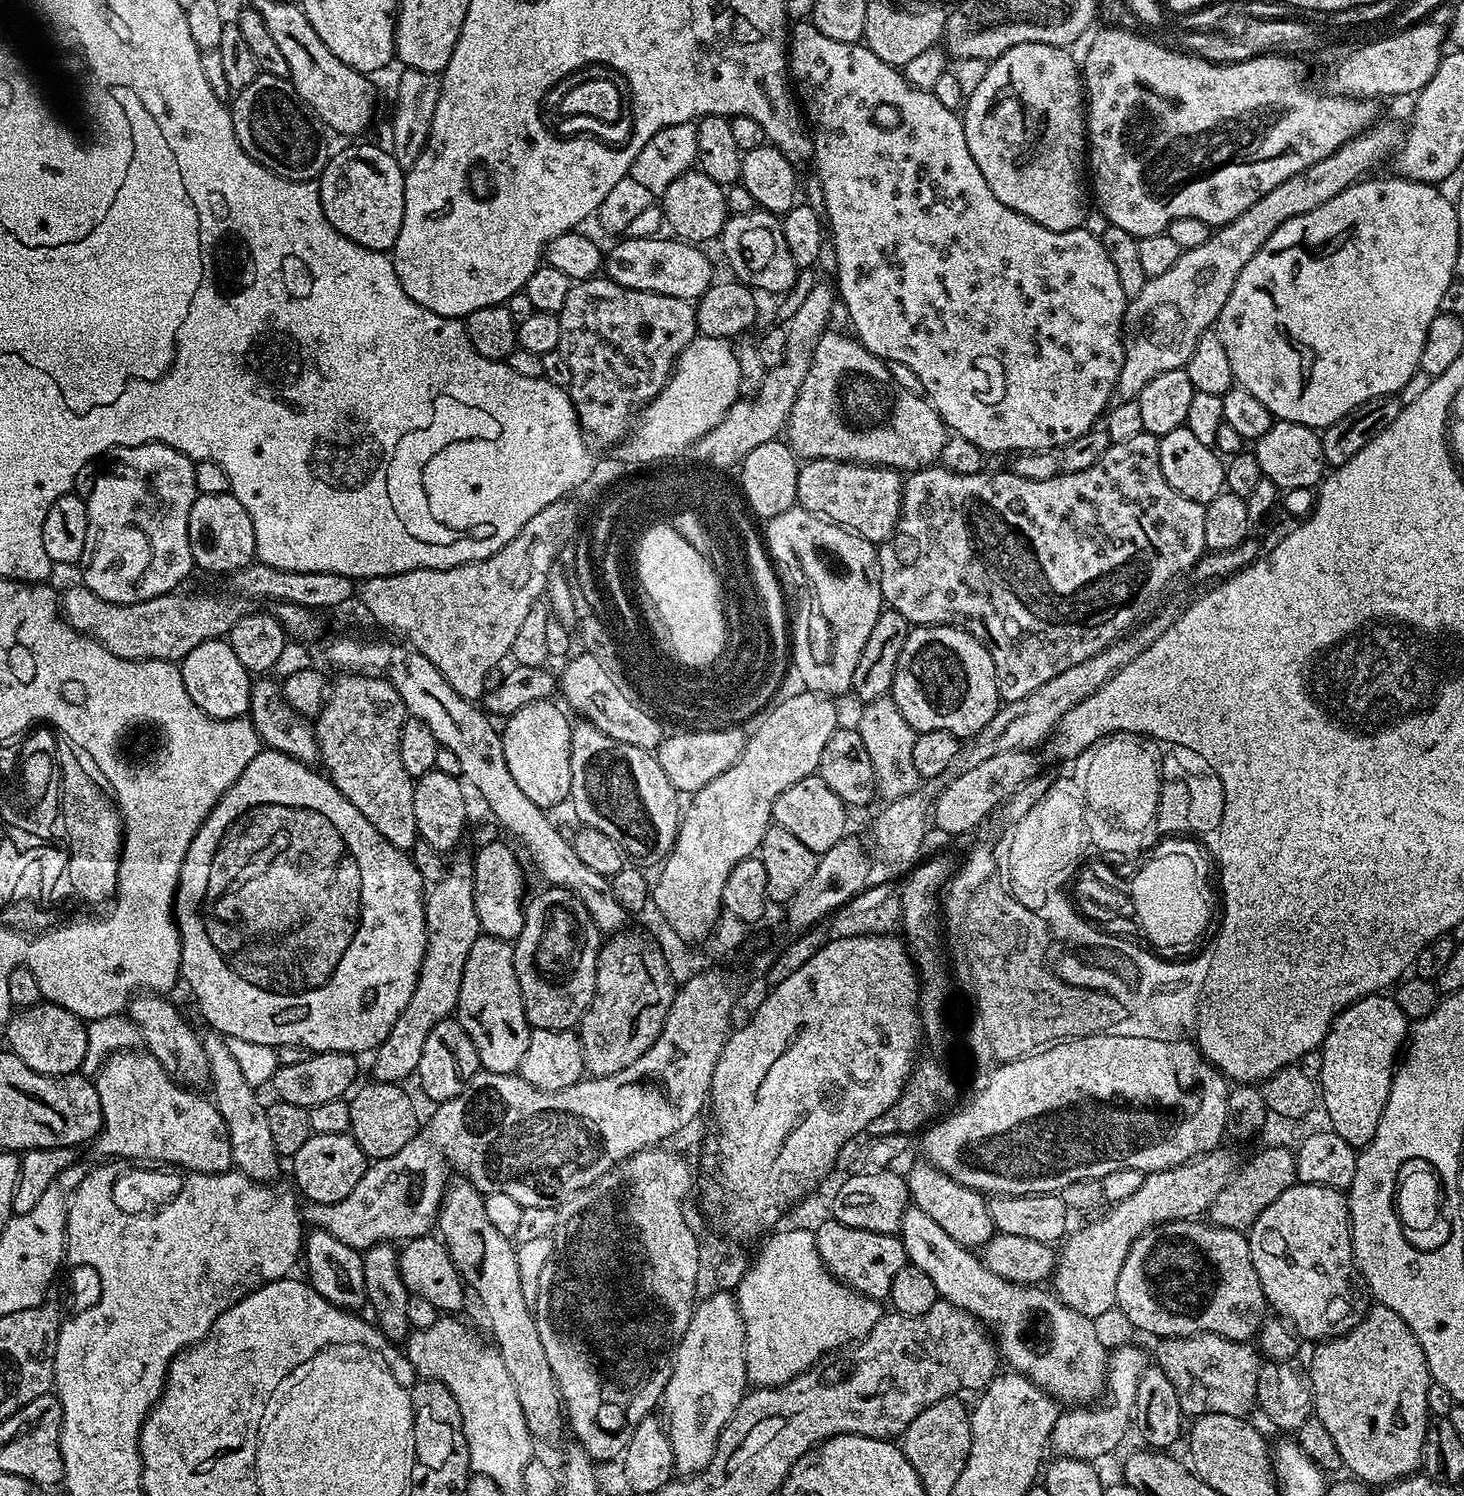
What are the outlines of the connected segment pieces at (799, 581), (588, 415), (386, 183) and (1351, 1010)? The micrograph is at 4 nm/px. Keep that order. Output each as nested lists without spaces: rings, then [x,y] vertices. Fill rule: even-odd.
[[[799,506],[767,517],[765,524],[768,525],[762,528],[762,539],[767,554],[781,585],[792,591],[791,607],[792,604],[796,607],[796,617],[790,620],[790,660],[794,672],[800,675],[804,683],[801,685],[807,691],[840,698],[851,689],[854,666],[862,658],[862,646],[866,646],[866,638],[870,638],[870,630],[874,630],[874,622],[878,622],[878,614],[885,607],[884,595],[880,593],[880,574],[876,570],[877,545]]]
[[[607,278],[573,283],[570,294],[566,294],[566,306],[558,315],[562,326],[559,351],[570,362],[568,397],[580,417],[580,427],[589,437],[603,441],[617,441],[629,435],[634,417],[666,386],[676,367],[676,357],[698,335],[693,301],[623,288]]]
[[[356,144],[353,148],[333,151],[328,165],[319,176],[320,205],[324,217],[346,238],[375,252],[388,252],[396,244],[404,217],[405,169],[395,155],[372,144]]]
[[[1373,994],[1355,1000],[1349,1008],[1340,1012],[1326,1034],[1320,1048],[1322,1074],[1318,1081],[1318,1096],[1322,1104],[1324,1100],[1324,1112],[1332,1123],[1329,1124],[1331,1131],[1336,1132],[1338,1138],[1346,1138],[1346,1142],[1350,1142],[1354,1149],[1359,1150],[1372,1141],[1374,1130],[1378,1130],[1378,1122],[1390,1094],[1394,1069],[1409,1036],[1409,1018],[1400,1009],[1396,999],[1388,994]]]

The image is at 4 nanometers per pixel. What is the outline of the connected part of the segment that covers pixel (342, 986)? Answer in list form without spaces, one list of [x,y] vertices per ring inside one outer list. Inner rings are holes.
[[[261,750],[242,770],[238,782],[226,790],[212,812],[202,822],[198,834],[186,850],[180,881],[176,887],[174,915],[180,932],[180,975],[188,983],[207,1027],[225,1038],[242,1042],[258,1042],[271,1048],[302,1046],[309,1053],[360,1052],[371,1053],[390,1034],[390,1026],[398,1022],[398,1014],[406,1010],[410,994],[414,994],[422,958],[426,954],[426,883],[415,868],[415,862],[405,849],[395,848],[328,779],[316,773],[315,767],[290,758],[281,752]]]

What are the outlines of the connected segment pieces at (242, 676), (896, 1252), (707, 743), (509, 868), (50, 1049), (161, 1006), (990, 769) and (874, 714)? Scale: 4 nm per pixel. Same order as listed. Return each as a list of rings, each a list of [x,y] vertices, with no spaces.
[[[227,639],[207,640],[202,646],[194,646],[190,654],[178,664],[182,682],[186,682],[186,694],[210,718],[215,720],[233,720],[239,716],[247,717],[250,712],[253,677],[238,662],[238,657],[227,642]]]
[[[825,1218],[820,1225],[815,1225],[814,1231],[818,1254],[829,1272],[837,1280],[843,1280],[855,1292],[860,1292],[871,1300],[883,1301],[898,1270],[902,1270],[902,1266],[908,1263],[908,1255],[899,1235],[858,1230],[831,1218]]]
[[[743,727],[723,728],[720,732],[711,732],[702,730],[702,732],[676,732],[673,736],[665,735],[660,741],[660,745],[654,749],[656,761],[662,766],[662,771],[666,773],[666,778],[670,778],[670,782],[676,787],[677,793],[691,794],[702,790],[702,786],[706,786],[706,782],[714,782],[714,778],[718,778],[718,774],[722,774],[726,770],[730,770],[730,766],[734,766],[734,762],[739,760],[740,755],[744,752],[746,743],[746,732]]]
[[[490,842],[484,845],[473,857],[475,910],[478,912],[481,931],[499,940],[515,941],[526,919],[524,906],[520,902],[524,896],[524,874],[511,848],[502,842]]]
[[[41,1002],[13,1011],[9,1015],[6,1031],[7,1047],[38,1074],[71,1076],[83,1069],[88,1025],[62,1006]]]
[[[137,994],[128,1002],[126,1015],[138,1029],[143,1047],[166,1070],[166,1074],[177,1084],[189,1090],[200,1090],[209,1083],[210,1066],[207,1064],[206,1051],[201,1044],[201,1037],[192,1033],[187,1022],[180,1017],[180,1012],[168,1001],[164,994]]]
[[[1032,750],[1003,752],[978,762],[974,770],[962,772],[946,790],[942,790],[934,800],[934,824],[948,836],[960,836],[963,832],[972,832],[988,815],[1008,799],[1009,795],[1022,787],[1027,780],[1041,775],[1040,760]]]
[[[891,695],[883,696],[877,700],[867,701],[860,712],[858,731],[862,742],[866,742],[866,750],[870,754],[870,762],[874,764],[876,787],[881,797],[889,801],[908,796],[921,787],[922,777],[918,770],[914,770],[914,742],[916,731],[902,718],[902,710],[892,701]]]

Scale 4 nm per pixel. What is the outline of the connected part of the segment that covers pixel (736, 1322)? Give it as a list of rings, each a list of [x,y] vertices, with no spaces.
[[[716,1290],[713,1293],[713,1296],[706,1297],[704,1301],[701,1299],[692,1309],[686,1334],[682,1334],[680,1345],[672,1357],[670,1382],[666,1386],[662,1401],[668,1437],[674,1450],[676,1472],[681,1477],[696,1475],[714,1458],[718,1438],[726,1422],[742,1402],[750,1384],[744,1353],[744,1323],[740,1317],[740,1308],[736,1305],[735,1295],[731,1291]]]

